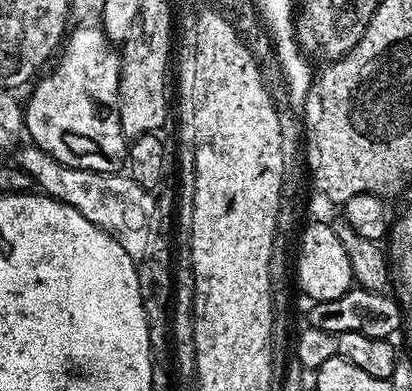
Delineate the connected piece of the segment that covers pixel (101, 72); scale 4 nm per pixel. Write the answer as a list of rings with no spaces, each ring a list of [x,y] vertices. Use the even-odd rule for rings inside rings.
[[[74,26],[60,48],[59,58],[52,64],[53,72],[50,75],[42,74],[36,80],[32,88],[34,91],[29,95],[29,104],[27,102],[24,104],[25,131],[33,134],[32,142],[68,167],[102,173],[120,172],[127,159],[127,138],[121,131],[117,108],[120,65],[118,48],[107,42],[100,26]]]

